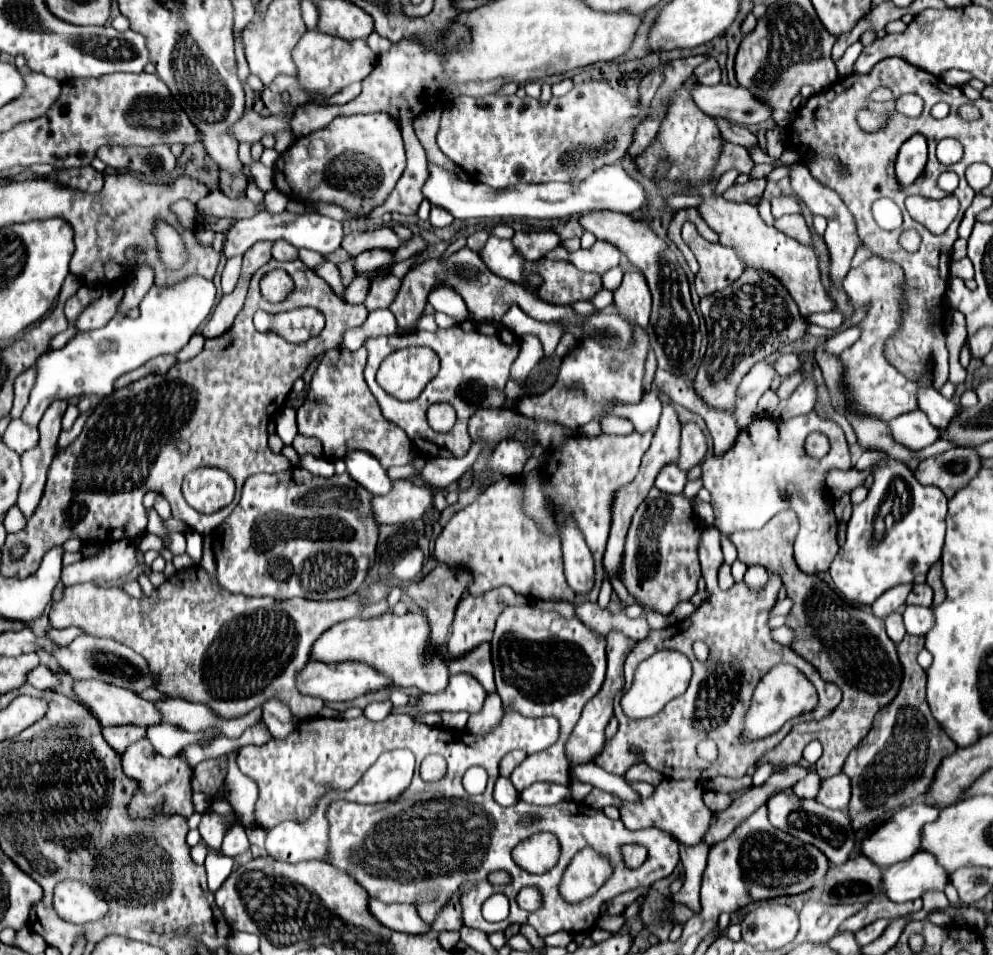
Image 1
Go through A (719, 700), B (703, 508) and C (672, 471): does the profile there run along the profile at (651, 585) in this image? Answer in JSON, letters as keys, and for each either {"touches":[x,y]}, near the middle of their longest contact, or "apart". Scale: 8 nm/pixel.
{"A":{"touches":[697,552]},"B":{"touches":[696,514]},"C":{"touches":[666,492]}}

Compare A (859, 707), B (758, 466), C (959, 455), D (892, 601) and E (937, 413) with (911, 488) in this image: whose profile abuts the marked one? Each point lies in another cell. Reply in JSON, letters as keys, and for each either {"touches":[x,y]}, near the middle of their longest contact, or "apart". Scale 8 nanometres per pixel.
{"A":{"touches":[849,600]},"B":{"touches":[834,557]},"C":{"touches":[930,485]},"D":{"touches":[890,587]},"E":"apart"}

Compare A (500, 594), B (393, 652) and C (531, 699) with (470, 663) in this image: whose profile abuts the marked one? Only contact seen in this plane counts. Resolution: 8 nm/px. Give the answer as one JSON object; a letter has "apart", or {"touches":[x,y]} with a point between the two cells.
{"A":{"touches":[469,651]},"B":{"touches":[447,668]},"C":{"touches":[493,667]}}

